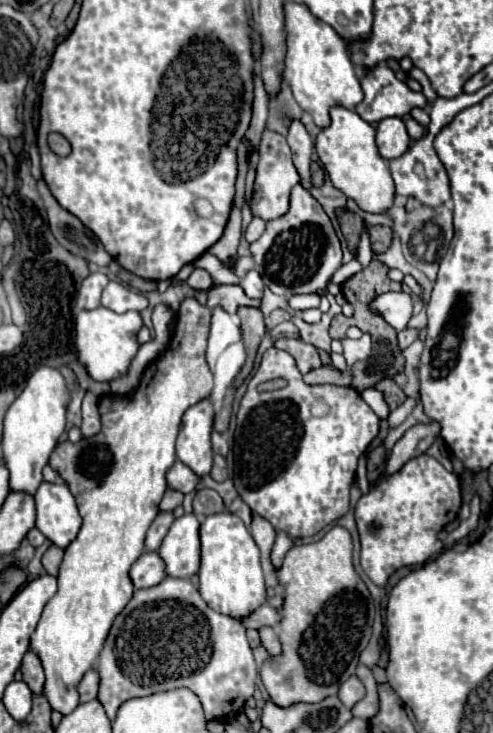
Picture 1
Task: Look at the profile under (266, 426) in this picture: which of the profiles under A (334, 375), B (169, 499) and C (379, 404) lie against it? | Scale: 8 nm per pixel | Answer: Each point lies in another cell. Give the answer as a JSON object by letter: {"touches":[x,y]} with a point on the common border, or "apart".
{"A":{"touches":[323,383]},"B":"apart","C":{"touches":[369,406]}}

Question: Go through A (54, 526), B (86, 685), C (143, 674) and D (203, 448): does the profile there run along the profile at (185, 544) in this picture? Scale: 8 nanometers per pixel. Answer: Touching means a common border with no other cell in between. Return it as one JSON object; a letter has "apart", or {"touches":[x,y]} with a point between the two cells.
{"A":"apart","B":"apart","C":{"touches":[179,577]},"D":"apart"}

